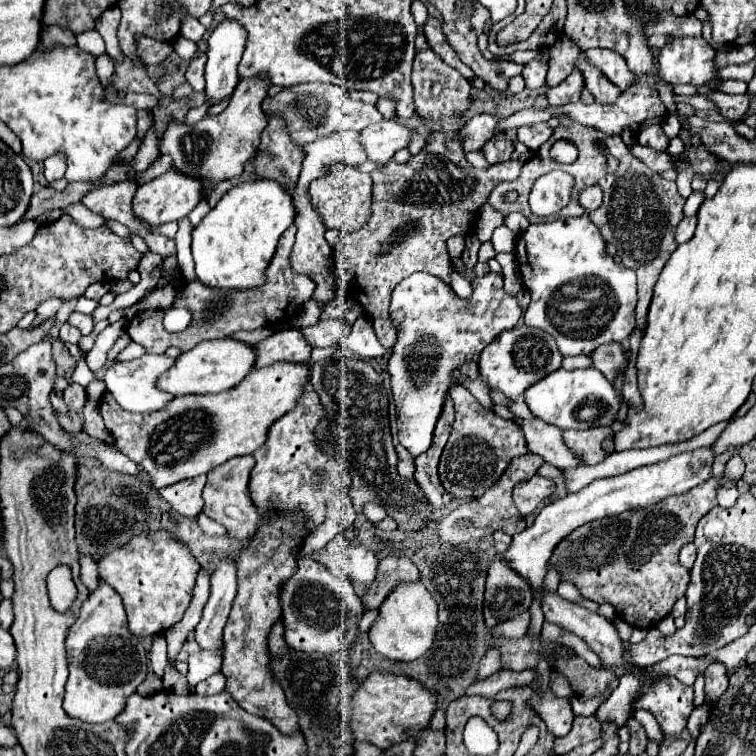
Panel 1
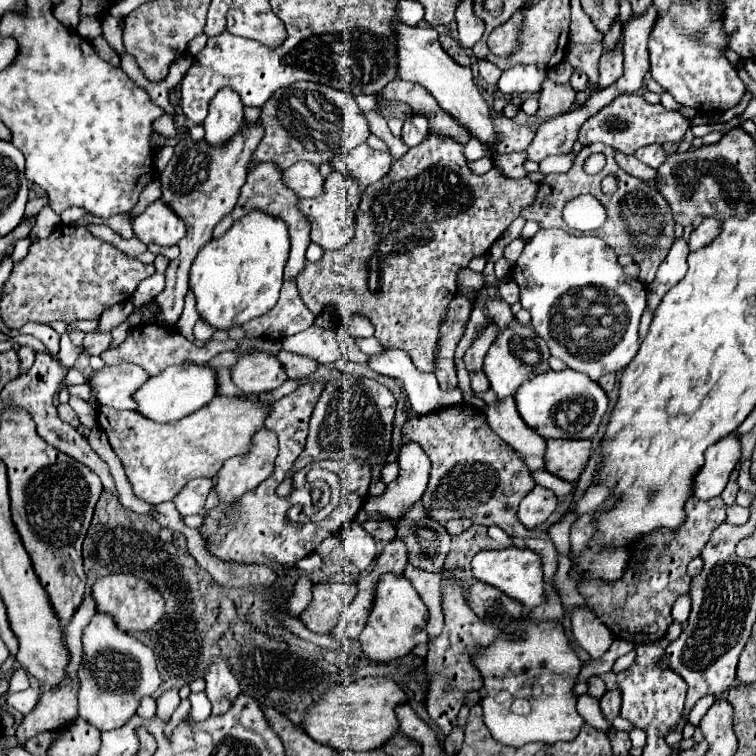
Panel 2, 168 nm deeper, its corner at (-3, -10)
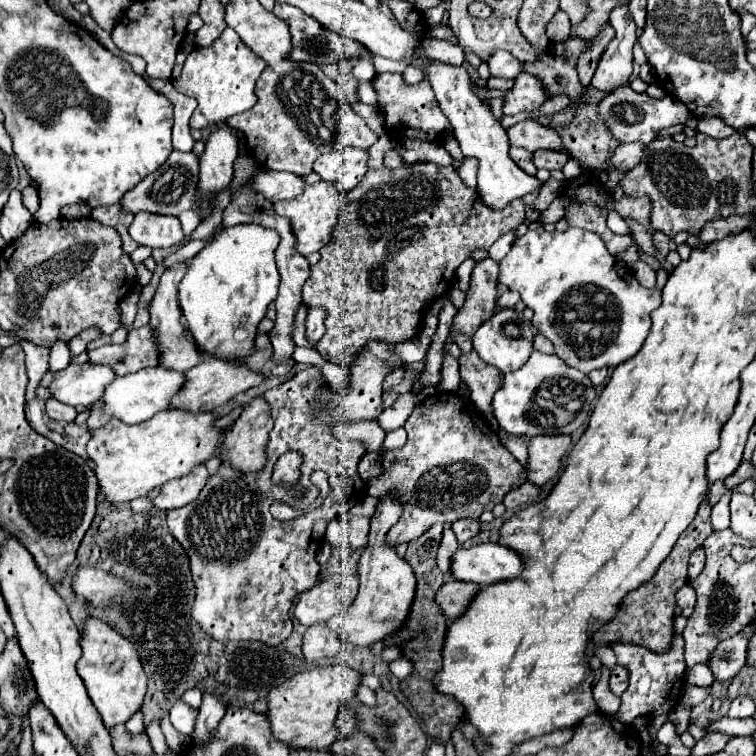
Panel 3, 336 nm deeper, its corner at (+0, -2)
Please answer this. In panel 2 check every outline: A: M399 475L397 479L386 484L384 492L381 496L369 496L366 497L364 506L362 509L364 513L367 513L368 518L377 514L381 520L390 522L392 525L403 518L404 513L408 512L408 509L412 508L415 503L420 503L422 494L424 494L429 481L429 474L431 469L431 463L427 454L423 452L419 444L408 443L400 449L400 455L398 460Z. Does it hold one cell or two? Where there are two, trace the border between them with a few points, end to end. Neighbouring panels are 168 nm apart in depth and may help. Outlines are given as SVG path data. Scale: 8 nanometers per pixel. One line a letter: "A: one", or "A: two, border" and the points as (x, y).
A: one

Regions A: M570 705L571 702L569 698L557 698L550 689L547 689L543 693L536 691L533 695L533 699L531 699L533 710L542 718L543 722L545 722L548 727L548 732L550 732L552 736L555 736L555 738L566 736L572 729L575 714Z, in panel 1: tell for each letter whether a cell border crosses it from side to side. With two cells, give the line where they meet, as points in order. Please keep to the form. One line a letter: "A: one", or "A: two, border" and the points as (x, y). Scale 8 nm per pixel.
A: one

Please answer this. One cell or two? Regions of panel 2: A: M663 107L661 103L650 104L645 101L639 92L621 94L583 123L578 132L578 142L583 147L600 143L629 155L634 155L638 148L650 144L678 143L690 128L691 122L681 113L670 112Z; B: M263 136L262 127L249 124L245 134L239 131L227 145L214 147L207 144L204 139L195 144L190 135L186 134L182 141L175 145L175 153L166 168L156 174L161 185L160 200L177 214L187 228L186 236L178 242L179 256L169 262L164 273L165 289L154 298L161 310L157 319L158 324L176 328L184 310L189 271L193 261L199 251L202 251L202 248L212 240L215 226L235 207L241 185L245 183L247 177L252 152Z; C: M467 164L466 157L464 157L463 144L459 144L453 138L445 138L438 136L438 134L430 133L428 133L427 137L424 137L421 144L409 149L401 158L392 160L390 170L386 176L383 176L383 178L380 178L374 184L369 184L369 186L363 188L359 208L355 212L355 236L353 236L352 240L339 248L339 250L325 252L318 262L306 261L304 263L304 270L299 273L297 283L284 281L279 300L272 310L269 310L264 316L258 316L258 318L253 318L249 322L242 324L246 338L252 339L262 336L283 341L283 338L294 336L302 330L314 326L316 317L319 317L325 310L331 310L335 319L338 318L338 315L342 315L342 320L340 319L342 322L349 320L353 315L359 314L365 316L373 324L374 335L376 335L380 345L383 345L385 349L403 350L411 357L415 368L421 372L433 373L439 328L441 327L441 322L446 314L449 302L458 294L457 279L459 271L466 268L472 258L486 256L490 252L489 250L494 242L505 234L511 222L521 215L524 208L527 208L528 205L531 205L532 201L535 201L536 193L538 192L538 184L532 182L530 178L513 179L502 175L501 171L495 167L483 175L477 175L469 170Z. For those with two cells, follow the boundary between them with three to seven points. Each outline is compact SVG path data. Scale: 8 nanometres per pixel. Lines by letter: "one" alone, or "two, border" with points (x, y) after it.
A: one
B: one
C: two, border (296, 283), (300, 299), (316, 316)

